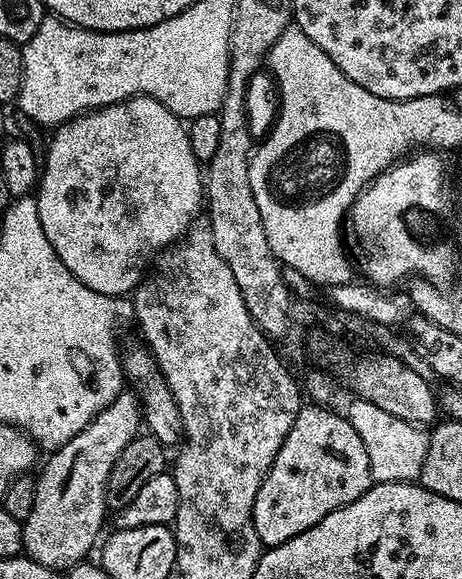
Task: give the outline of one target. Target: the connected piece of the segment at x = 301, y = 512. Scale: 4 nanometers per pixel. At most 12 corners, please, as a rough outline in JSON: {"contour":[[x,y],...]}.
{"contour":[[296,420],[254,502],[265,549],[374,483],[364,448]]}

